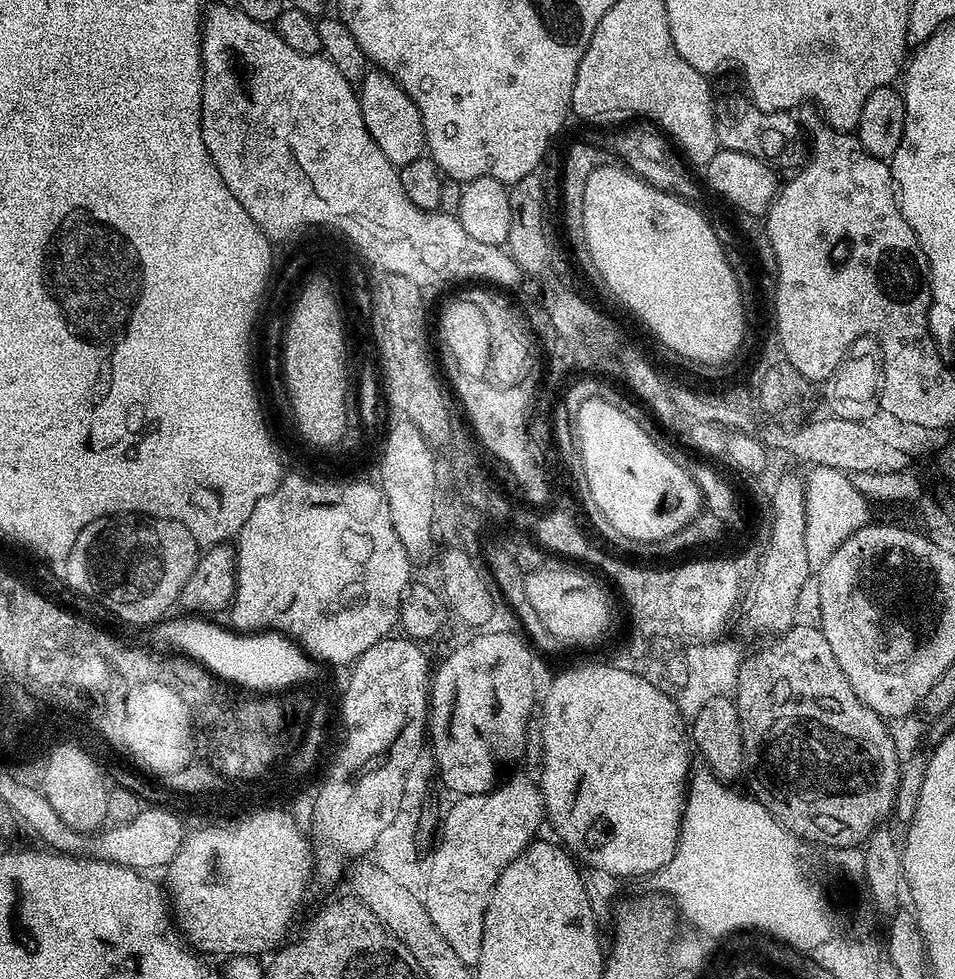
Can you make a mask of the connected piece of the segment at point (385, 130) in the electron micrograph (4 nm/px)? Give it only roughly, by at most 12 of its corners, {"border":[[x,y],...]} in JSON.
{"border":[[372,70],[362,122],[390,163],[425,155],[422,118],[400,84]]}

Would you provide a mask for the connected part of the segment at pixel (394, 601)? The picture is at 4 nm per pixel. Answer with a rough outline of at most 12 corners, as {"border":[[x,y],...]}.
{"border":[[291,478],[242,526],[231,627],[351,665],[412,561],[379,492]]}

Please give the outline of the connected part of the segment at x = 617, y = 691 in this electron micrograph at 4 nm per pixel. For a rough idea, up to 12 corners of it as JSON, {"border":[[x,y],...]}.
{"border":[[576,664],[544,704],[555,839],[608,878],[680,837],[688,744],[651,679]]}

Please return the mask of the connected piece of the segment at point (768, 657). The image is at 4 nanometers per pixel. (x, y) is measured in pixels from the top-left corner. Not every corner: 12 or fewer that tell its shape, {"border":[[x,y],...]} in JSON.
{"border":[[803,622],[740,682],[755,799],[854,850],[893,811],[885,717]]}

